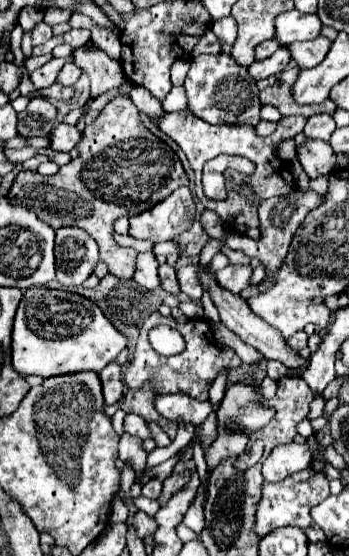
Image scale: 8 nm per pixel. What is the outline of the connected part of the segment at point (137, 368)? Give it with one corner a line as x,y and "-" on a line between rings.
154,311
150,315
150,319
140,329
140,337
138,337
134,355
132,355
130,363
124,367
124,383
130,389
138,389
146,381
152,379
152,385
160,393
178,393
178,391
182,391
182,393
188,393
190,397
198,399
198,401
206,401
208,399
208,381
212,381
218,375
220,369
230,369
230,367
236,367
236,365
242,363
240,357
232,349
226,349
226,347
224,349
214,349
214,345
218,345
218,343
210,337
208,323
203,319
188,321
186,325
180,325
174,319
168,319
168,325
176,327
184,335
186,349
182,353
178,353
178,355
164,357
158,351
154,351
150,341
148,341
150,329
160,325
160,323
166,323
166,317
162,317
158,311

